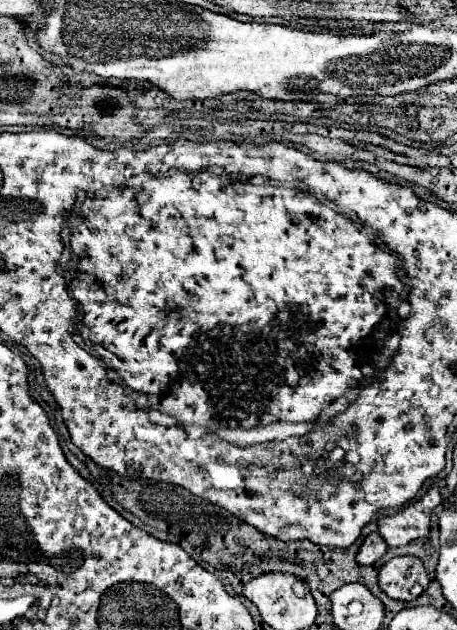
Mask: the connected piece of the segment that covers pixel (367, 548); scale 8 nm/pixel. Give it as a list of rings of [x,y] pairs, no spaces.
[[[372,532],[372,534],[368,534],[366,540],[362,542],[356,560],[358,560],[360,564],[364,564],[364,566],[370,566],[370,564],[374,564],[376,560],[380,560],[380,558],[386,554],[386,550],[388,550],[388,544],[382,540],[382,536],[380,536],[378,532]]]

